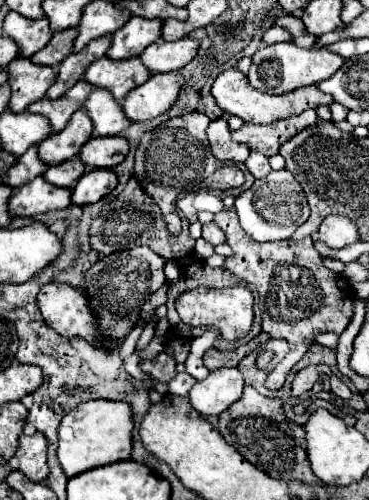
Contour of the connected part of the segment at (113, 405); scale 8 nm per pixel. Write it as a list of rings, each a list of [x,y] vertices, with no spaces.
[[[90,400],[68,412],[58,428],[56,458],[66,478],[82,474],[86,470],[122,462],[130,458],[132,450],[132,410],[126,402]]]

